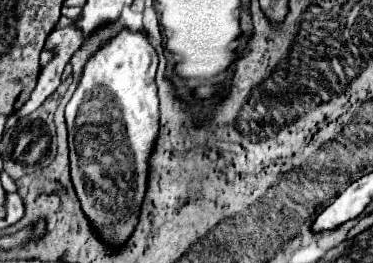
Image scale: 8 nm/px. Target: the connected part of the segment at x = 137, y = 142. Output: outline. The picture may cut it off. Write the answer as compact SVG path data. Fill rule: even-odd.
M121 29L115 37L101 43L101 47L89 57L81 81L65 107L65 119L69 129L69 151L71 151L69 153L71 179L85 215L91 219L93 227L99 231L103 241L111 245L121 245L129 239L137 223L139 205L143 201L147 181L147 157L155 145L159 131L159 101L155 87L155 71L157 71L157 51L153 49L149 37L143 31ZM89 159L109 159L111 167L105 165L103 173L91 179Z

